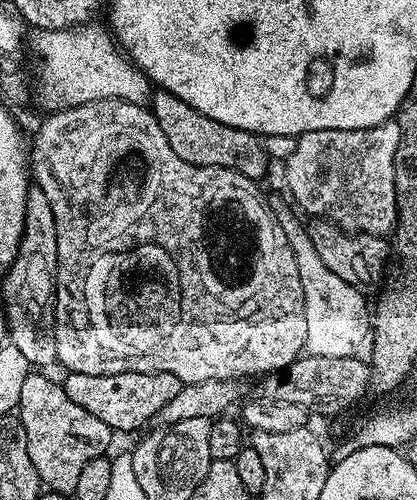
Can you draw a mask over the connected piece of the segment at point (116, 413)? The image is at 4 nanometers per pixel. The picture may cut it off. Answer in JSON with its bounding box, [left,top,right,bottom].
[62,372,182,433]

